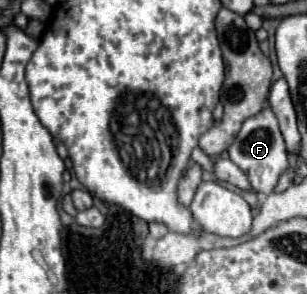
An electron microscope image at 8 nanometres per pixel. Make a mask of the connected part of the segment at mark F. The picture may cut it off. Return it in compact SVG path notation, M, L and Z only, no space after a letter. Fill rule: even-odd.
M265 107L263 111L259 111L257 115L249 117L243 123L237 139L229 147L229 159L247 173L247 177L251 179L251 185L257 193L269 195L273 191L279 175L289 167L289 159L287 159L287 149L285 149L281 131L279 131L277 117L269 107Z

